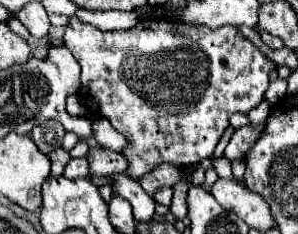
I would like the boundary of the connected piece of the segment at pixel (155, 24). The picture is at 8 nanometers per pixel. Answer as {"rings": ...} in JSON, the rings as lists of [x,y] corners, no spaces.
{"rings":[[[77,17],[65,27],[65,47],[81,65],[81,99],[89,111],[103,115],[111,125],[129,139],[123,155],[129,161],[129,177],[139,179],[159,163],[175,163],[179,167],[195,165],[205,157],[213,157],[221,133],[229,125],[233,113],[247,115],[263,101],[269,87],[269,75],[277,65],[263,55],[237,27],[209,29],[201,25],[185,25],[171,17],[151,17],[149,23],[137,23],[127,31],[101,31]]]}

